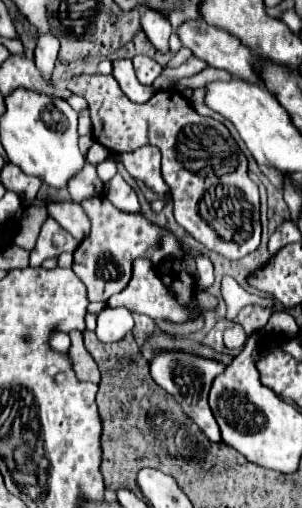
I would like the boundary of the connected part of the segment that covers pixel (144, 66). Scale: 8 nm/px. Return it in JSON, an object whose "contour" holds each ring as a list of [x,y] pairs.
{"contour":[[[133,57],[133,65],[135,65],[135,73],[137,73],[137,79],[143,83],[143,85],[153,85],[153,81],[159,77],[159,73],[163,71],[163,67],[159,63],[155,63],[153,59],[149,57]]]}

